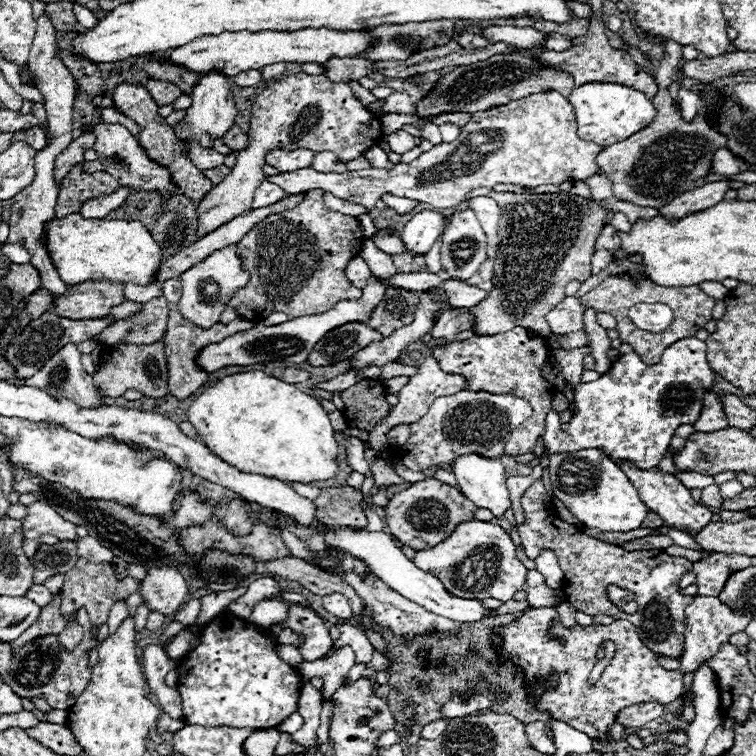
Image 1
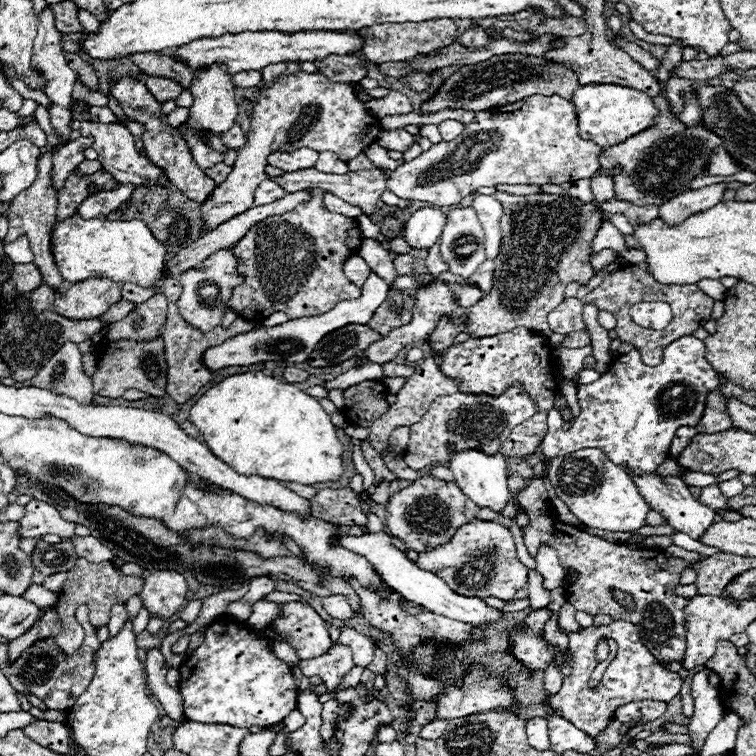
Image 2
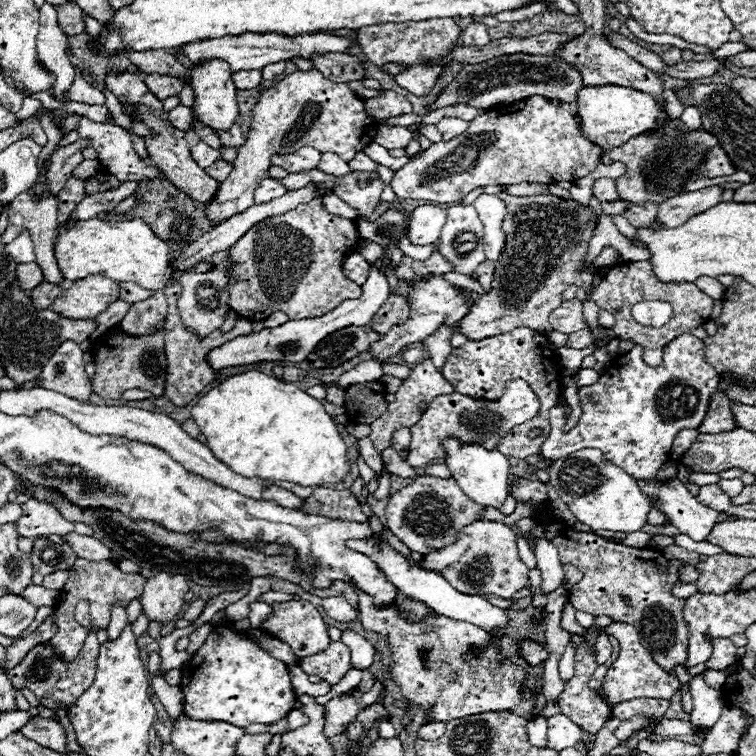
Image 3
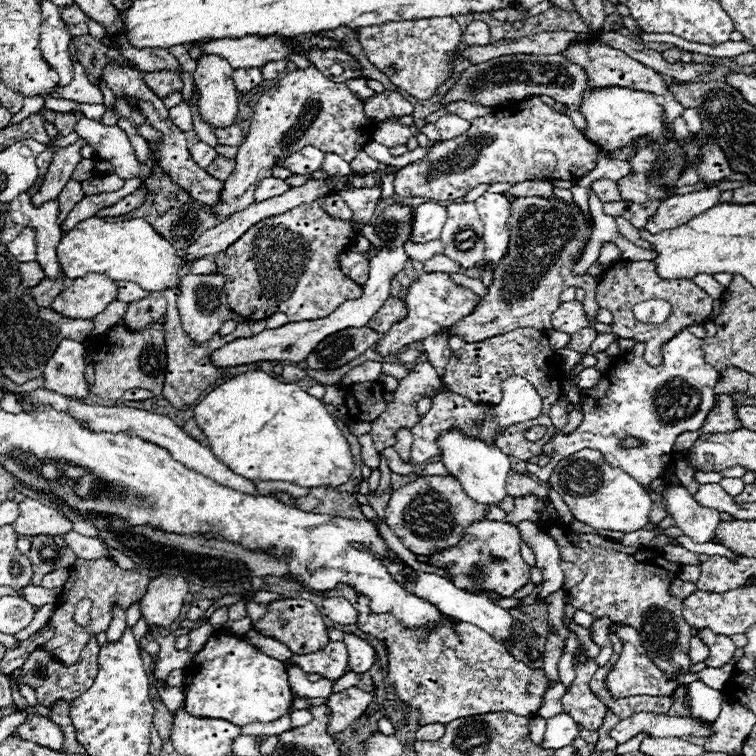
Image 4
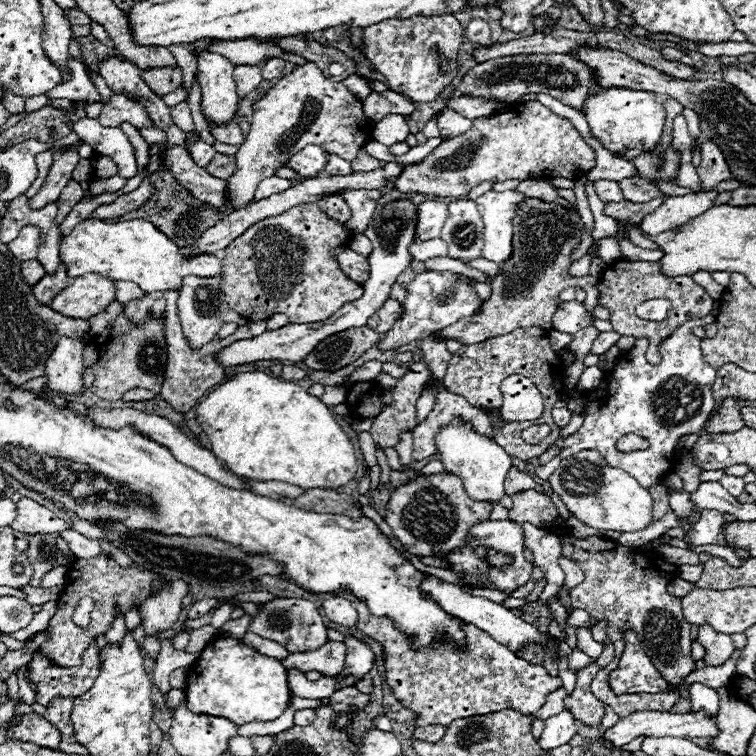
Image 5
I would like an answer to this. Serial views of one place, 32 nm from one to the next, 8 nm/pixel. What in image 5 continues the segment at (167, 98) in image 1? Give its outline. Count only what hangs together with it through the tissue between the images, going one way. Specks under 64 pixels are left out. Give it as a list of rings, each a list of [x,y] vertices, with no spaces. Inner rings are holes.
[[[152,68],[152,70],[142,70],[142,80],[156,94],[164,96],[182,86],[182,72],[180,68]]]

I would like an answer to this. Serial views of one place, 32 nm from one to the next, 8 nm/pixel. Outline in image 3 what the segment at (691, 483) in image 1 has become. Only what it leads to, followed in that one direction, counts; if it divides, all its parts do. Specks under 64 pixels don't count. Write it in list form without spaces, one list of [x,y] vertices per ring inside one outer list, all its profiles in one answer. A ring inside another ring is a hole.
[[[692,472],[692,474],[688,476],[688,480],[690,480],[692,484],[696,484],[696,486],[704,486],[704,484],[714,484],[714,482],[718,482],[720,478],[718,478],[718,474],[704,474],[704,472]]]

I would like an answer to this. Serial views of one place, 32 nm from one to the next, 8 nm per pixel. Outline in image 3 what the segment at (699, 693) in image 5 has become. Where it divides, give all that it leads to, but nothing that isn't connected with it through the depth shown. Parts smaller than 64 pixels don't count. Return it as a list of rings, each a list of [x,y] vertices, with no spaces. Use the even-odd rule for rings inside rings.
[[[696,674],[690,680],[690,694],[694,700],[694,710],[690,714],[690,722],[694,728],[700,728],[708,734],[710,728],[718,722],[718,718],[722,714],[722,708],[724,708],[722,692],[716,688],[710,688],[704,682],[704,676]]]

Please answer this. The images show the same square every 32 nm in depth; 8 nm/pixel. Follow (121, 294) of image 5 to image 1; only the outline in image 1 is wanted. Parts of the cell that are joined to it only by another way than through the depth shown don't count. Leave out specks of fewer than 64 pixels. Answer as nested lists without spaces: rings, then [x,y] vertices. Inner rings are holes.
[[[126,284],[124,288],[124,296],[132,302],[148,302],[156,296],[162,296],[162,290],[158,284],[150,284],[150,286],[136,286],[136,284]]]

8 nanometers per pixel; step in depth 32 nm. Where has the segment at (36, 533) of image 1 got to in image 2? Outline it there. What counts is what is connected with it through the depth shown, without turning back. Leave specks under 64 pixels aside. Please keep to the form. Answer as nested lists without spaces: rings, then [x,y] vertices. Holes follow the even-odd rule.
[[[32,500],[24,506],[26,514],[20,520],[20,534],[24,538],[42,538],[44,534],[56,534],[58,538],[66,540],[74,536],[76,524],[64,520],[56,508],[52,508],[46,502]]]

